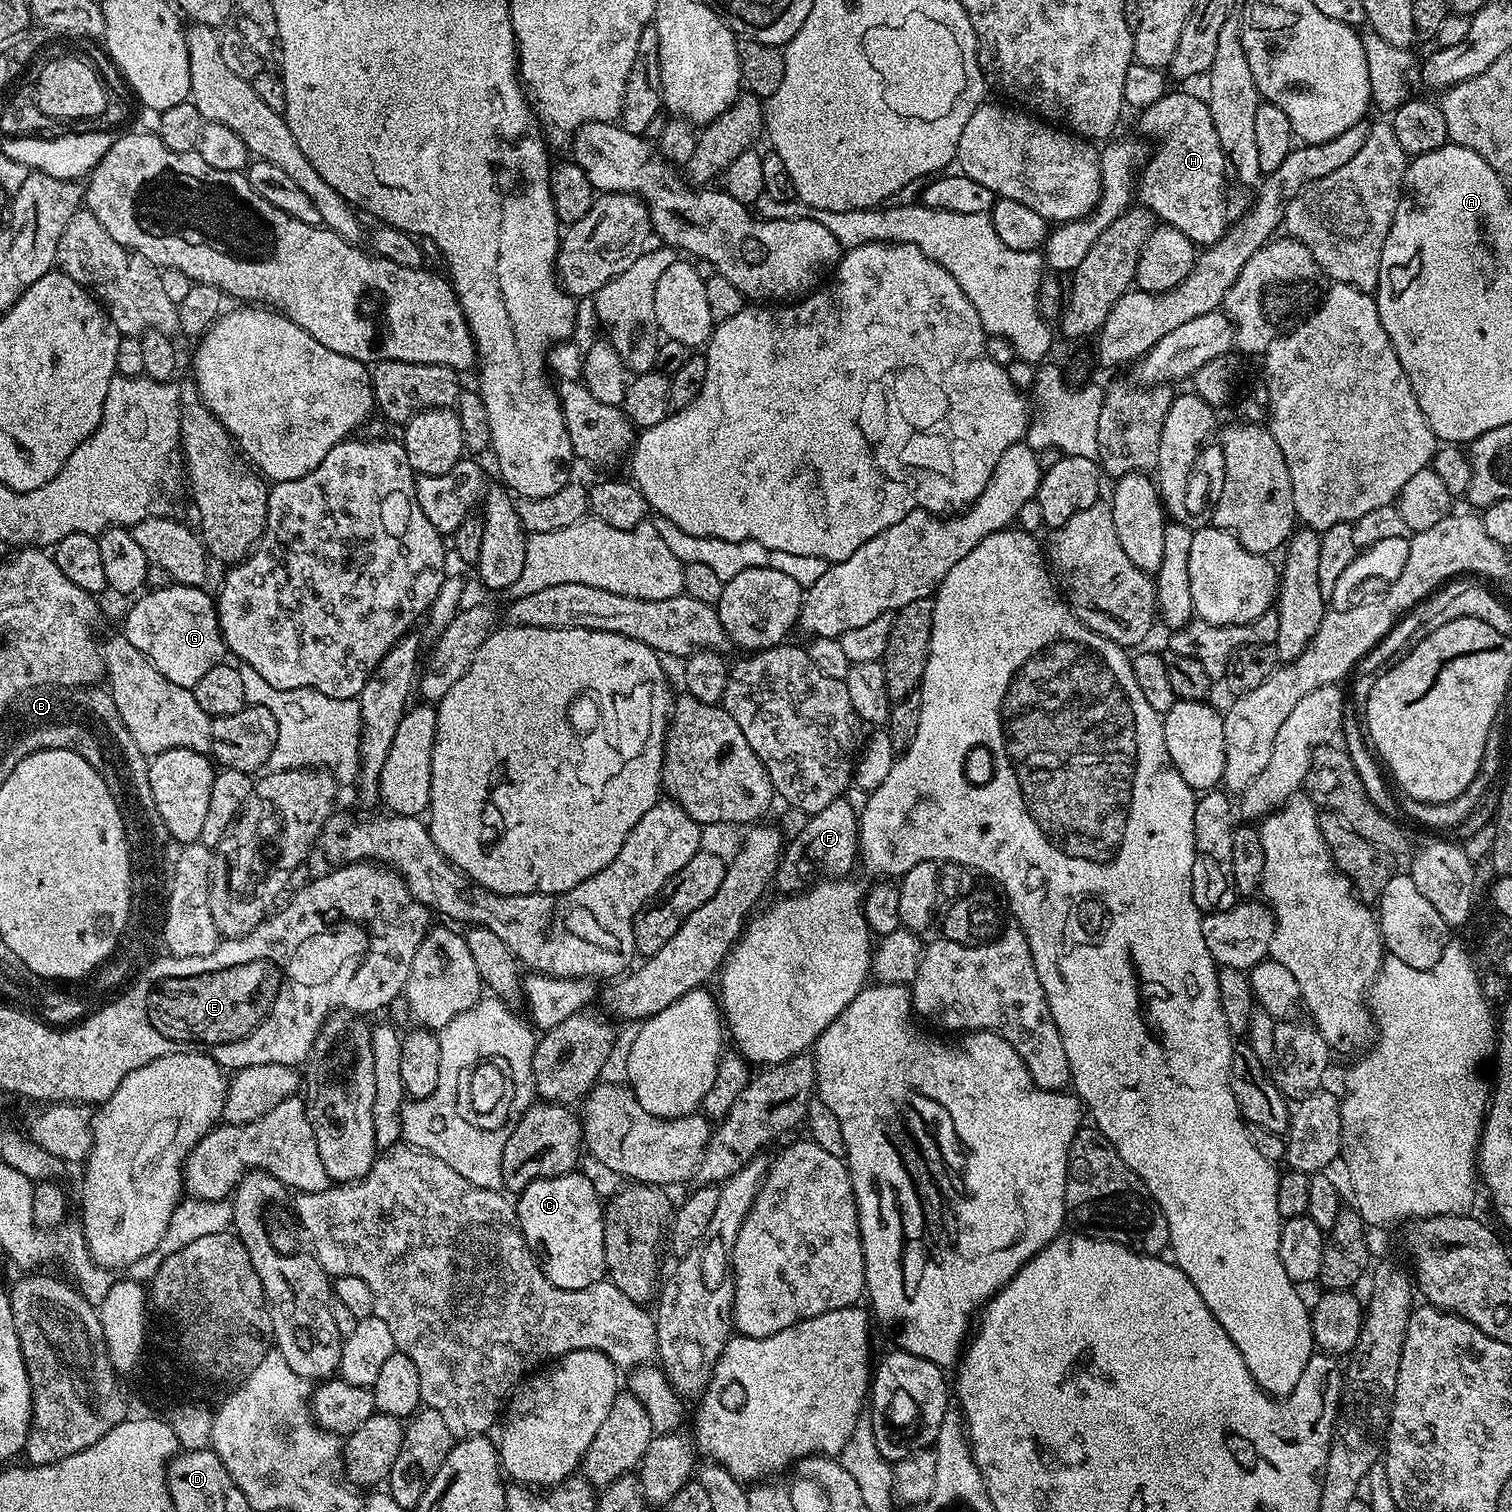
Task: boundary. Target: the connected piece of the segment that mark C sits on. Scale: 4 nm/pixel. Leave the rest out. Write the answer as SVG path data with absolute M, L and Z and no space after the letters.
M573 1170L564 1176L551 1176L530 1182L518 1193L515 1201L516 1217L528 1248L536 1255L540 1269L556 1288L562 1290L582 1290L605 1279L604 1267L604 1204L602 1197L594 1190L589 1178L579 1170Z

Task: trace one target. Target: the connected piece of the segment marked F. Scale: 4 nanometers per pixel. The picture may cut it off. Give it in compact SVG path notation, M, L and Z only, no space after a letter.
M841 798L830 802L830 806L823 807L817 813L809 815L804 821L804 829L793 840L787 841L780 858L780 865L776 871L775 887L781 888L781 893L795 894L803 892L809 887L812 876L812 864L825 864L831 875L844 878L858 860L858 833L860 822L857 805L852 805L848 798Z

